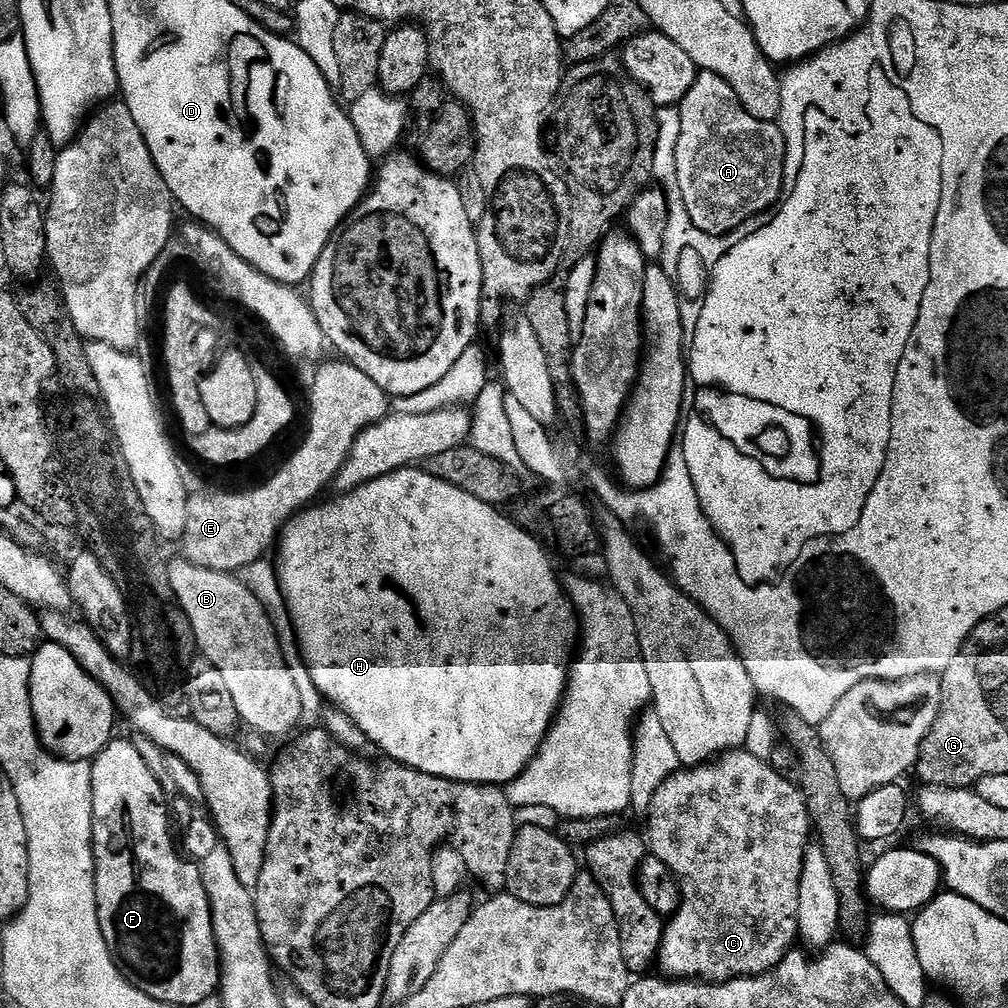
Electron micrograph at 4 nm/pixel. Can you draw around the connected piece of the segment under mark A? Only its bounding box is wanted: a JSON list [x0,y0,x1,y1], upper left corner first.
[677,70,790,236]

